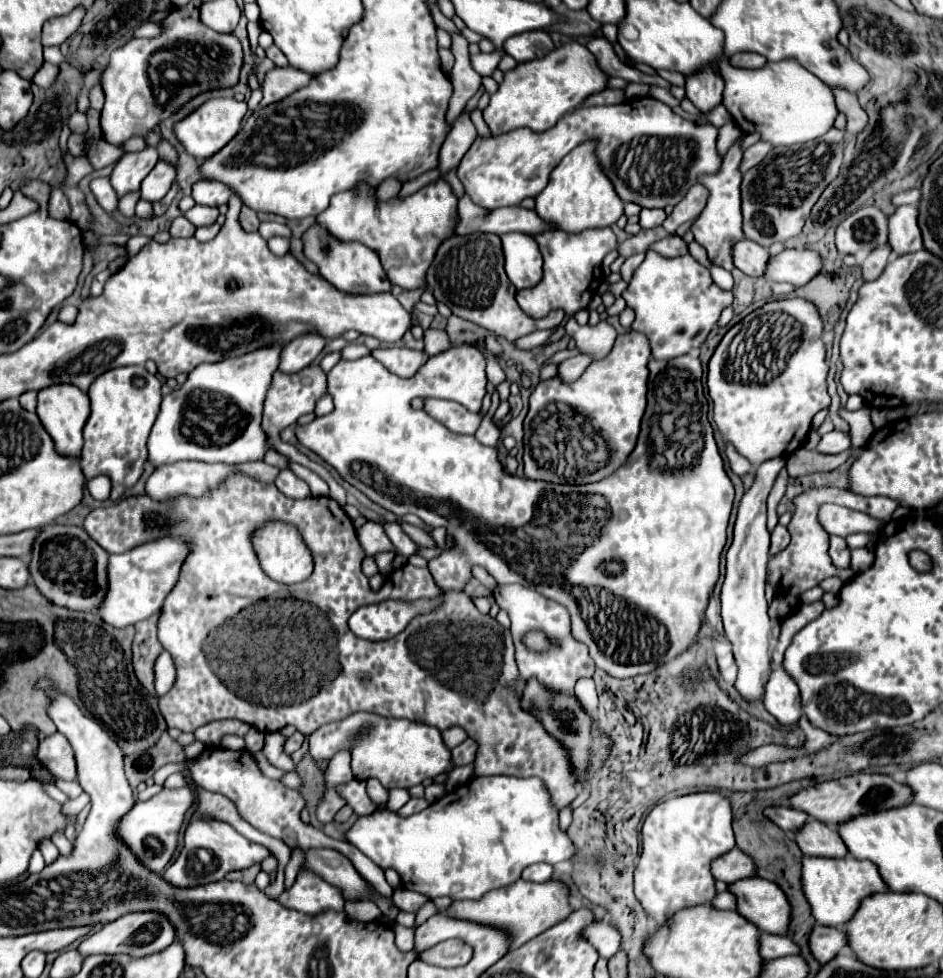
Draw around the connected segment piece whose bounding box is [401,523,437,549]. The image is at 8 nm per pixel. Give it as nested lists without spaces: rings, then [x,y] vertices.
[[[401,523],[401,527],[403,527],[403,531],[405,531],[413,541],[417,541],[419,545],[435,549],[435,545],[437,545],[437,543],[431,539],[431,535],[427,535],[427,531],[423,531],[423,529],[415,527],[415,525],[409,525],[409,523]]]

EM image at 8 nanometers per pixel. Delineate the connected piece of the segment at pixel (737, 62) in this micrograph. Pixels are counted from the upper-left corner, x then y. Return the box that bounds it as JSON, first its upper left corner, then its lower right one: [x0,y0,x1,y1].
[729,53,767,69]

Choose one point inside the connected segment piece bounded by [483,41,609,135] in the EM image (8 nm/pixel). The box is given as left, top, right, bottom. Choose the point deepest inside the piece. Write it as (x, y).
(536, 94)

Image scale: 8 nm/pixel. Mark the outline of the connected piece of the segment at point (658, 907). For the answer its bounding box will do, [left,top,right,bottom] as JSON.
[635,793,735,925]

